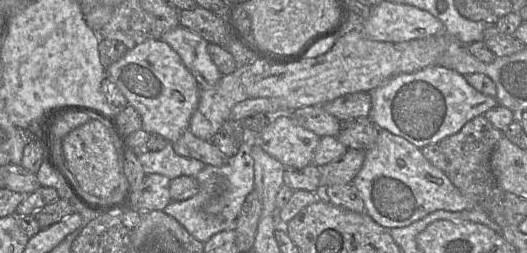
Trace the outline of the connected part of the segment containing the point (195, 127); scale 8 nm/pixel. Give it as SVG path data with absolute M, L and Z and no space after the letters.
M237 68L235 72L222 76L211 89L201 89L199 104L190 120L189 130L200 139L212 140L229 119L232 108L247 98Z

